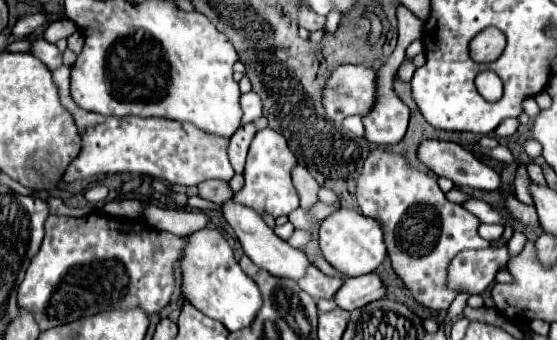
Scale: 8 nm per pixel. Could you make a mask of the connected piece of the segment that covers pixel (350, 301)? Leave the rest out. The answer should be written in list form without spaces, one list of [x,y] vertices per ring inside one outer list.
[[[371,272],[365,276],[357,276],[357,278],[347,278],[345,284],[337,290],[335,302],[339,308],[353,312],[383,296],[385,296],[385,286],[381,284],[381,278]]]

